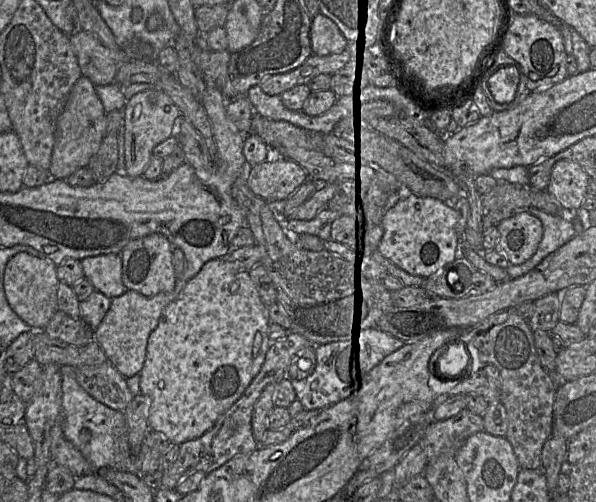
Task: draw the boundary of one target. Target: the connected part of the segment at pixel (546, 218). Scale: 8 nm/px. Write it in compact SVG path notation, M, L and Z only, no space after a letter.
M529 207L532 215L543 225L543 238L535 254L520 265L509 265L506 269L509 279L519 278L534 269L545 257L569 242L577 233L578 225L567 215L552 215L535 207Z

